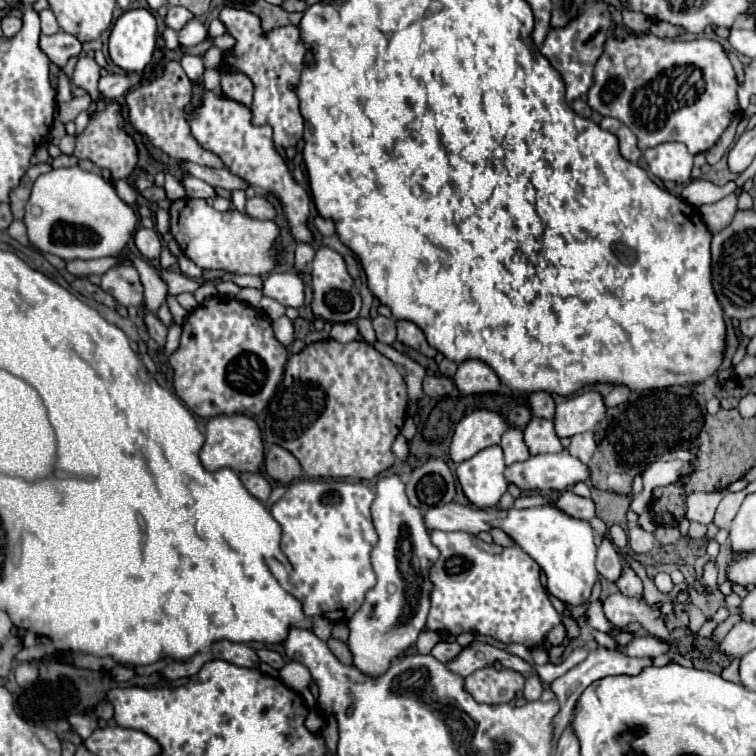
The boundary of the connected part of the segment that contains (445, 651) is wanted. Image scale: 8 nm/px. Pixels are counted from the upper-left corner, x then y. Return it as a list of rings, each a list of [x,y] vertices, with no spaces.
[[[441,640],[441,642],[437,642],[437,644],[433,646],[431,654],[433,654],[439,662],[449,662],[451,658],[455,658],[455,656],[459,654],[459,650],[461,650],[461,646],[459,646],[457,642],[445,642],[445,640]]]

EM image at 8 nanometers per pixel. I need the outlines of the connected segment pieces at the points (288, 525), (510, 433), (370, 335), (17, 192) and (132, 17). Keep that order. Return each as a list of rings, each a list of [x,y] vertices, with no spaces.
[[[299,480],[287,488],[283,498],[271,506],[271,516],[279,522],[283,530],[281,550],[293,566],[295,574],[307,584],[309,592],[299,592],[297,598],[303,604],[307,618],[323,616],[333,624],[347,622],[363,604],[369,588],[375,586],[375,572],[371,566],[371,550],[377,542],[375,528],[371,524],[371,502],[375,500],[373,490],[361,482],[315,482]]]
[[[509,428],[505,434],[503,434],[503,440],[501,440],[501,448],[503,448],[503,454],[505,454],[505,464],[513,464],[513,462],[519,462],[519,460],[527,460],[531,458],[525,442],[523,442],[523,432],[519,428]]]
[[[359,316],[355,322],[357,322],[357,326],[359,326],[359,332],[361,332],[361,336],[363,336],[367,342],[375,342],[375,332],[373,332],[371,320],[369,320],[369,318],[363,318],[363,316]]]
[[[37,164],[37,166],[31,166],[31,168],[27,170],[27,174],[23,176],[21,186],[11,192],[11,210],[13,210],[15,220],[21,220],[21,218],[23,218],[23,206],[27,204],[27,198],[31,196],[31,186],[33,186],[35,178],[37,178],[39,174],[45,174],[47,170],[53,170],[51,164]]]
[[[133,8],[123,12],[109,36],[109,56],[125,72],[141,72],[155,50],[157,18],[151,10]]]

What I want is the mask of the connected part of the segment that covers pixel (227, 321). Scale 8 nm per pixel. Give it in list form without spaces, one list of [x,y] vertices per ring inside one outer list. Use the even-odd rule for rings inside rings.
[[[215,296],[201,306],[197,306],[185,320],[189,336],[181,336],[179,348],[169,356],[169,364],[173,368],[173,386],[177,396],[185,402],[185,406],[199,414],[201,418],[211,418],[215,414],[259,414],[264,410],[277,384],[281,382],[283,368],[287,362],[287,348],[275,338],[273,324],[269,318],[261,316],[253,306],[243,304],[237,298]]]

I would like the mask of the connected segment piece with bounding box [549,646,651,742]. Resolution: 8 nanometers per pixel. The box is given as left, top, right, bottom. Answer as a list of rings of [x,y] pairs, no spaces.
[[[599,646],[597,650],[589,652],[589,656],[587,656],[581,664],[577,664],[575,668],[571,668],[567,674],[555,678],[555,680],[551,682],[551,686],[549,686],[549,688],[553,690],[553,694],[555,694],[555,700],[559,702],[559,714],[555,714],[555,718],[553,718],[555,742],[557,742],[559,734],[563,734],[565,726],[569,724],[571,712],[573,712],[573,708],[575,708],[577,698],[581,696],[581,692],[583,692],[591,682],[595,682],[595,680],[599,680],[599,678],[605,678],[605,676],[615,676],[615,674],[631,674],[631,676],[633,676],[633,674],[639,674],[639,672],[641,672],[645,666],[649,666],[649,664],[651,664],[649,658],[629,658],[629,656],[625,656],[623,652],[613,652],[613,650],[607,650],[607,648]]]

